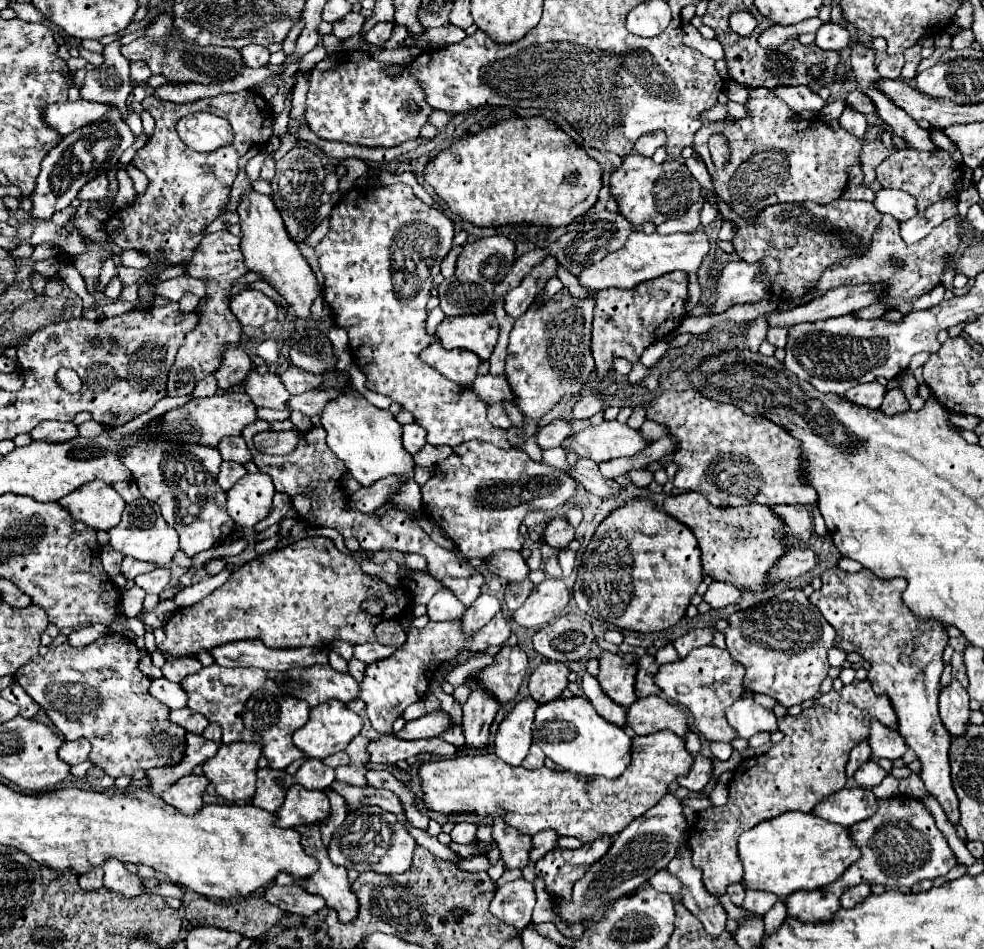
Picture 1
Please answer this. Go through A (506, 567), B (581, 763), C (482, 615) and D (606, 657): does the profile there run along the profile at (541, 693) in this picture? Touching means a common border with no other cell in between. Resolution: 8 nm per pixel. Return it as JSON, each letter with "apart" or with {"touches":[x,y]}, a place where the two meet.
{"A":"apart","B":{"touches":[549,701]},"C":"apart","D":"apart"}

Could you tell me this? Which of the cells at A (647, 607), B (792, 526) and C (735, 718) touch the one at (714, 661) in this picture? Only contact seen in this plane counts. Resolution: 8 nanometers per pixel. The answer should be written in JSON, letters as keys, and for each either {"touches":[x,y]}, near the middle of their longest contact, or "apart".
{"A":"apart","B":"apart","C":{"touches":[726,718]}}

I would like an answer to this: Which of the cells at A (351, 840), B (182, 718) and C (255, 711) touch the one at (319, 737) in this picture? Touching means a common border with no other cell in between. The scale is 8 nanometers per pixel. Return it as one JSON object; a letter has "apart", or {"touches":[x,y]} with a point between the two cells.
{"A":"apart","B":"apart","C":{"touches":[298,729]}}

